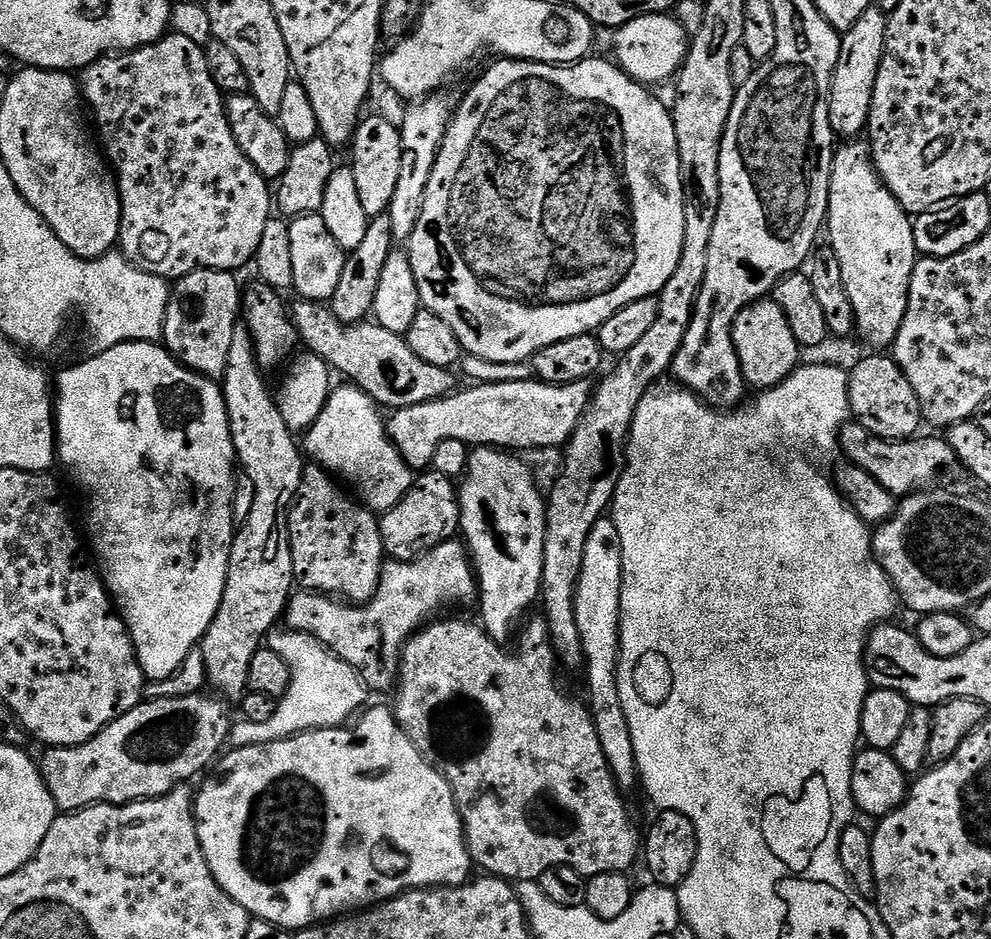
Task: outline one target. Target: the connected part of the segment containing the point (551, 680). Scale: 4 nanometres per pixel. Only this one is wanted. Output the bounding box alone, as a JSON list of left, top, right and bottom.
[394,618,642,882]

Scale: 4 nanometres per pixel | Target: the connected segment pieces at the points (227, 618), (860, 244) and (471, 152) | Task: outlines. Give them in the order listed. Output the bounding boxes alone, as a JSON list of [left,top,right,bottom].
[[198,326,306,702],[826,142,918,350],[406,58,686,364]]

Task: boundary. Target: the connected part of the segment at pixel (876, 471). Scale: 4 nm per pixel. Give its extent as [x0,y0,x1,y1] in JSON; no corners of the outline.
[839,422,952,498]

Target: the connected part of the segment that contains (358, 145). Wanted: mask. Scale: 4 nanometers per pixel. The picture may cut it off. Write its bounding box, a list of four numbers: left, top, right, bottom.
[350,116,402,218]

